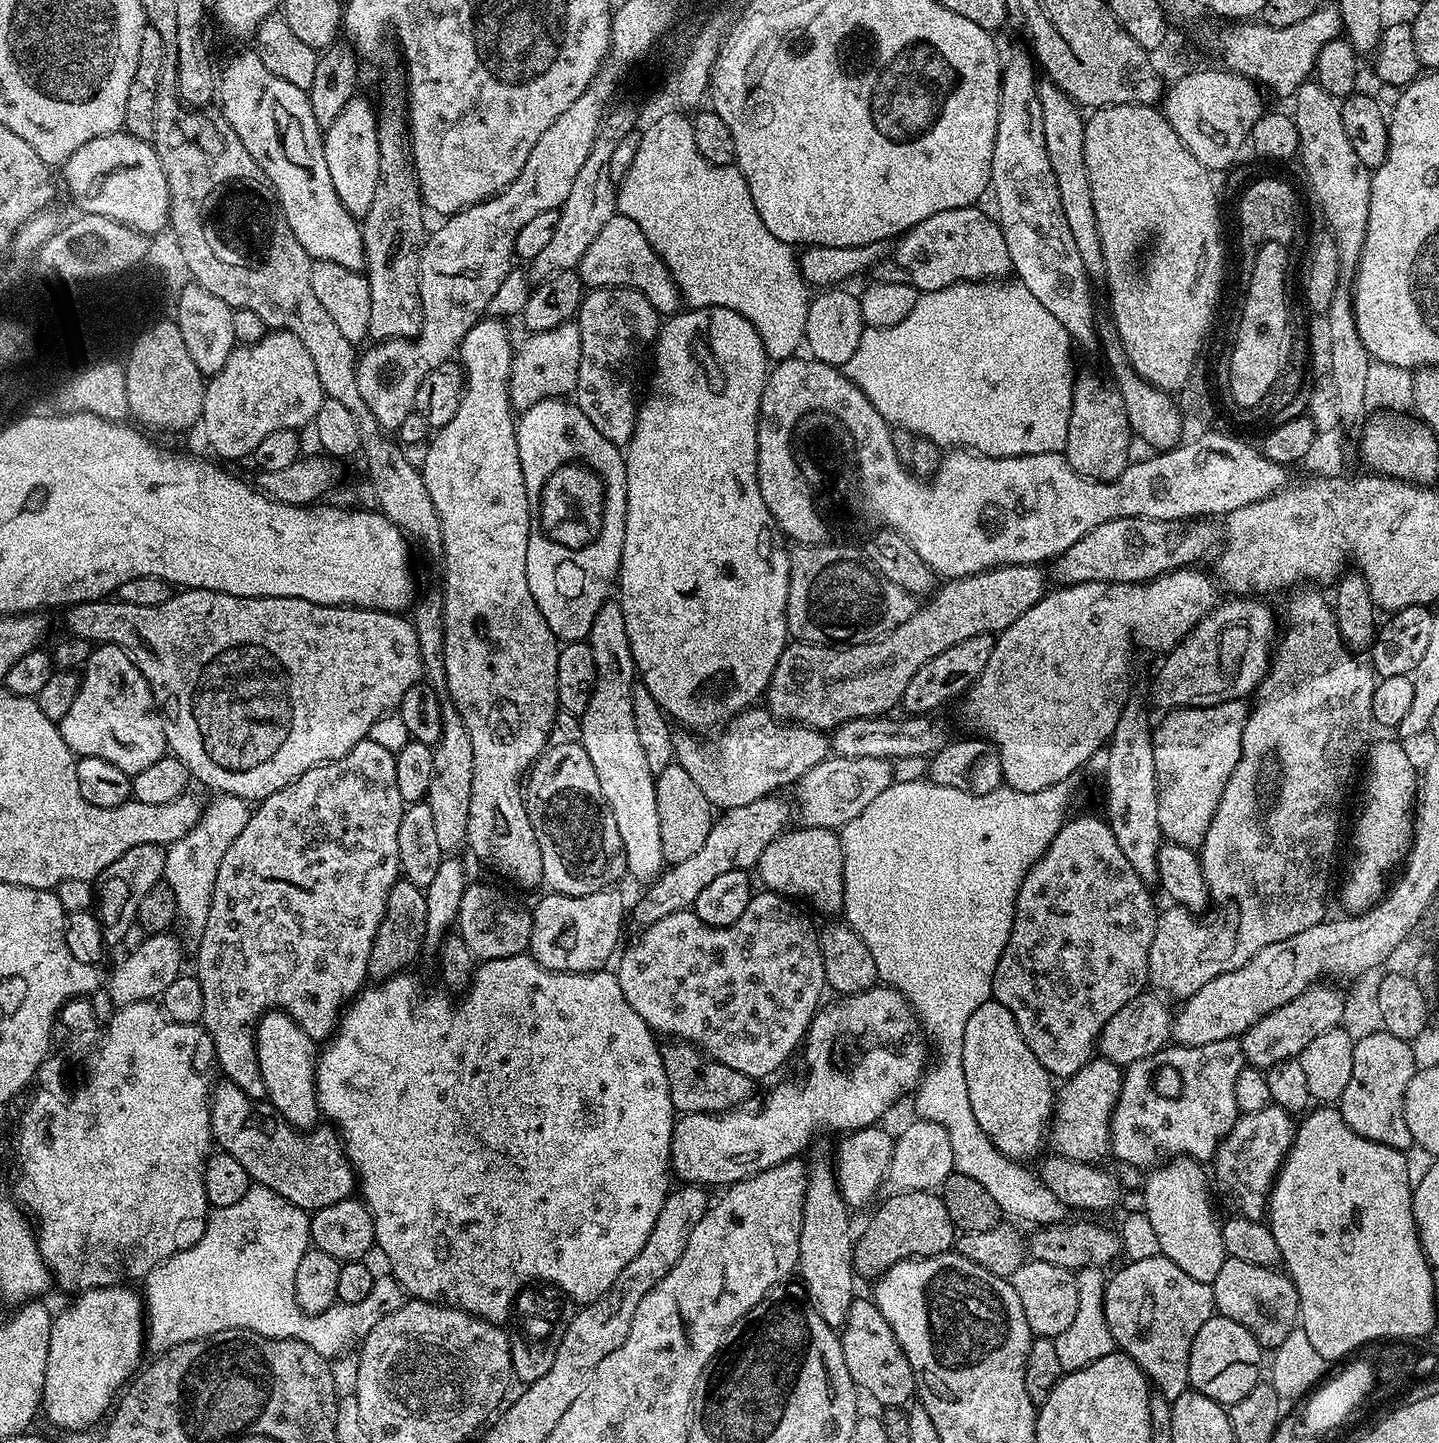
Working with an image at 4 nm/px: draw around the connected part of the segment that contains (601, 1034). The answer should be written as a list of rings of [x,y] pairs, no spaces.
[[[528,954],[486,960],[475,969],[471,984],[457,999],[461,999],[457,1004],[452,1004],[453,997],[443,991],[436,992],[433,996],[416,997],[416,991],[419,990],[420,984],[414,977],[408,975],[389,976],[386,980],[373,983],[371,985],[373,988],[368,986],[357,992],[351,1003],[343,1009],[336,1031],[319,1049],[316,1061],[316,1102],[320,1107],[321,1117],[325,1121],[328,1119],[327,1123],[338,1133],[340,1142],[344,1146],[344,1154],[352,1164],[352,1171],[356,1173],[359,1195],[362,1197],[364,1205],[367,1206],[368,1213],[372,1215],[375,1247],[377,1249],[380,1247],[381,1254],[388,1259],[387,1271],[400,1283],[400,1287],[409,1297],[427,1300],[430,1304],[443,1304],[449,1308],[457,1308],[472,1316],[479,1316],[481,1320],[488,1320],[492,1324],[503,1325],[505,1323],[504,1319],[507,1318],[508,1312],[510,1316],[510,1309],[521,1288],[531,1285],[533,1282],[547,1284],[559,1290],[567,1299],[569,1296],[570,1299],[577,1300],[577,1305],[595,1303],[611,1290],[618,1274],[622,1274],[622,1270],[626,1270],[626,1266],[631,1260],[638,1258],[642,1246],[646,1246],[646,1238],[650,1238],[650,1230],[654,1230],[654,1222],[658,1222],[658,1214],[670,1191],[668,1176],[670,1177],[672,1162],[672,1128],[676,1124],[677,1117],[674,1115],[670,1090],[666,1082],[666,1070],[660,1053],[661,1045],[656,1044],[657,1037],[652,1029],[646,1026],[646,1022],[642,1022],[642,1018],[638,1018],[634,1006],[630,1006],[630,1002],[626,1002],[626,994],[622,994],[622,986],[618,986],[615,975],[608,970],[552,972],[549,968],[543,968]]]

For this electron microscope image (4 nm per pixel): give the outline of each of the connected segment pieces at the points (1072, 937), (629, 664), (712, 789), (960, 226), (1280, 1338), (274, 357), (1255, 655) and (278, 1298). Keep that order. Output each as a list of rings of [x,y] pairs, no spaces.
[[[1075,816],[1064,821],[1054,842],[1050,842],[1050,846],[1042,854],[1042,858],[1038,858],[1038,862],[1034,862],[1034,866],[1030,866],[1030,870],[1018,890],[1016,913],[1010,930],[1010,938],[1000,956],[996,973],[992,975],[992,996],[1002,1006],[1006,1006],[1006,1010],[1010,1010],[1010,1014],[1014,1014],[1014,1022],[1018,1022],[1018,1030],[1022,1030],[1022,1038],[1026,1038],[1026,1046],[1030,1046],[1030,1050],[1034,1050],[1034,1058],[1038,1058],[1038,1062],[1042,1062],[1042,1066],[1054,1078],[1067,1078],[1078,1074],[1078,1070],[1082,1070],[1082,1066],[1086,1066],[1086,1062],[1093,1059],[1098,1048],[1100,1031],[1106,1026],[1106,1022],[1110,1022],[1110,1018],[1114,1018],[1114,1014],[1118,1014],[1118,1010],[1122,1010],[1122,1006],[1126,1006],[1126,1002],[1130,1002],[1149,987],[1150,942],[1154,942],[1158,915],[1158,908],[1152,905],[1152,896],[1148,893],[1151,892],[1149,885],[1145,884],[1142,877],[1134,872],[1134,866],[1130,866],[1126,854],[1122,854],[1122,849],[1118,847],[1118,842],[1110,830],[1107,819],[1100,817],[1099,820],[1096,816]]]
[[[609,602],[598,610],[586,642],[594,654],[596,681],[594,694],[590,694],[590,706],[586,706],[578,720],[578,740],[586,754],[590,754],[590,762],[594,762],[594,774],[598,774],[602,798],[606,798],[610,814],[614,814],[614,823],[618,826],[626,856],[627,875],[651,882],[666,864],[662,854],[662,826],[658,818],[656,778],[646,762],[642,742],[638,742],[638,730],[634,730],[632,686],[637,683],[638,673],[619,603]]]
[[[753,706],[733,716],[723,725],[719,733],[720,740],[712,740],[709,744],[699,744],[691,731],[684,730],[675,737],[675,763],[681,764],[694,778],[694,782],[702,789],[702,794],[712,803],[713,809],[723,810],[734,806],[747,806],[750,802],[758,802],[758,798],[779,793],[780,788],[793,785],[806,770],[814,770],[823,760],[829,759],[830,740],[823,731],[810,728],[806,724],[785,722],[776,719],[767,707]]]
[[[969,206],[942,210],[922,222],[918,222],[891,245],[888,255],[874,269],[875,279],[902,282],[906,286],[914,286],[917,293],[923,294],[942,290],[951,284],[992,282],[997,278],[1007,277],[1004,275],[1012,272],[1010,250],[1006,250],[1006,238],[1002,234],[999,223],[991,215],[989,216],[980,209],[980,206]]]
[[[1226,1258],[1211,1286],[1216,1303],[1216,1312],[1238,1322],[1238,1326],[1246,1326],[1246,1330],[1250,1330],[1250,1334],[1254,1334],[1254,1338],[1260,1343],[1261,1349],[1275,1350],[1280,1343],[1286,1341],[1286,1336],[1290,1334],[1293,1328],[1297,1327],[1300,1314],[1300,1295],[1296,1293],[1291,1278],[1283,1271]]]
[[[272,330],[253,344],[233,348],[226,366],[205,383],[199,423],[204,424],[204,436],[218,455],[240,460],[251,457],[254,446],[274,430],[309,427],[325,399],[306,346],[292,332]]]
[[[1228,598],[1225,602],[1217,603],[1216,607],[1212,611],[1206,613],[1197,624],[1190,629],[1188,635],[1183,640],[1177,643],[1176,647],[1171,649],[1167,653],[1168,656],[1160,664],[1160,669],[1156,672],[1156,681],[1152,684],[1152,700],[1157,704],[1161,710],[1171,710],[1175,708],[1184,707],[1209,707],[1212,704],[1224,703],[1227,700],[1244,700],[1245,698],[1251,697],[1257,686],[1264,681],[1264,675],[1268,673],[1268,665],[1270,663],[1270,653],[1274,648],[1274,641],[1278,636],[1278,624],[1276,628],[1276,620],[1272,617],[1272,612],[1263,604],[1263,599],[1260,598]]]
[[[253,1183],[234,1206],[215,1209],[209,1215],[202,1238],[169,1260],[150,1270],[142,1281],[142,1299],[146,1305],[146,1344],[159,1354],[179,1344],[197,1340],[211,1332],[227,1328],[249,1328],[271,1340],[301,1340],[325,1358],[344,1352],[352,1343],[363,1341],[386,1315],[388,1300],[366,1294],[357,1304],[331,1304],[325,1312],[304,1312],[294,1294],[294,1274],[298,1262],[310,1247],[310,1216],[304,1209],[286,1202],[282,1194]]]

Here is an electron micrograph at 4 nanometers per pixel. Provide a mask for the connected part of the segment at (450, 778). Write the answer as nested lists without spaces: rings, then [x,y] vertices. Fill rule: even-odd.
[[[444,702],[441,708],[441,736],[432,745],[432,769],[430,770],[430,790],[426,802],[430,806],[430,815],[434,817],[434,831],[438,838],[441,853],[460,854],[468,843],[468,822],[470,820],[470,782],[474,780],[474,746],[470,746],[470,734],[466,722],[458,714],[451,702]]]

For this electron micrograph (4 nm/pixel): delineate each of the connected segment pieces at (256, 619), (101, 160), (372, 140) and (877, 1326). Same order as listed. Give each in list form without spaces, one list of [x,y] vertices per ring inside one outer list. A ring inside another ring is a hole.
[[[190,588],[187,590],[177,591],[166,602],[162,602],[162,606],[130,606],[126,602],[122,602],[118,598],[105,598],[102,600],[91,600],[90,602],[82,602],[81,604],[73,604],[63,613],[64,624],[69,629],[71,635],[88,640],[94,646],[100,644],[113,644],[119,651],[130,658],[130,662],[139,670],[148,683],[148,688],[152,691],[152,698],[155,707],[158,709],[161,721],[164,726],[164,742],[167,751],[183,762],[188,767],[188,775],[193,781],[201,780],[208,788],[213,788],[213,793],[232,795],[238,799],[247,802],[259,802],[266,799],[270,794],[274,794],[278,790],[282,790],[282,786],[286,786],[294,778],[298,778],[302,774],[306,774],[306,770],[310,770],[319,764],[329,764],[331,760],[337,760],[345,756],[354,745],[365,739],[370,730],[370,726],[374,722],[378,722],[378,718],[382,718],[385,714],[391,713],[393,709],[399,705],[403,695],[406,694],[411,687],[414,687],[421,679],[424,663],[420,657],[420,647],[418,646],[418,636],[416,627],[411,619],[403,620],[403,615],[395,612],[378,612],[374,608],[353,608],[351,606],[333,606],[331,604],[315,604],[314,602],[306,602],[302,598],[290,598],[289,596],[231,596],[225,592],[215,592],[214,590],[202,590],[201,588]]]
[[[126,131],[111,132],[102,138],[92,138],[86,146],[78,146],[74,154],[65,160],[62,165],[64,171],[64,184],[72,195],[72,200],[77,204],[81,213],[102,214],[106,218],[124,224],[141,234],[153,234],[169,227],[168,207],[170,206],[170,193],[166,174],[162,164],[158,162],[156,149],[147,140],[139,140]]]
[[[357,94],[350,102],[346,102],[342,114],[338,114],[332,125],[322,132],[326,170],[330,170],[334,194],[338,194],[338,202],[342,202],[344,209],[357,218],[363,218],[366,210],[370,210],[370,202],[374,202],[374,190],[380,177],[376,114],[373,105],[368,105],[362,96]]]
[[[853,1299],[840,1337],[846,1368],[850,1371],[851,1380],[863,1393],[868,1392],[884,1408],[903,1407],[910,1398],[913,1399],[916,1389],[913,1368],[886,1318],[871,1299]]]

